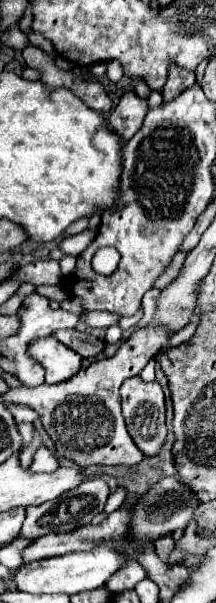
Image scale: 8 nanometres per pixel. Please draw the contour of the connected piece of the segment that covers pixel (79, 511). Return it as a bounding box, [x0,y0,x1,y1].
[22,478,108,538]

